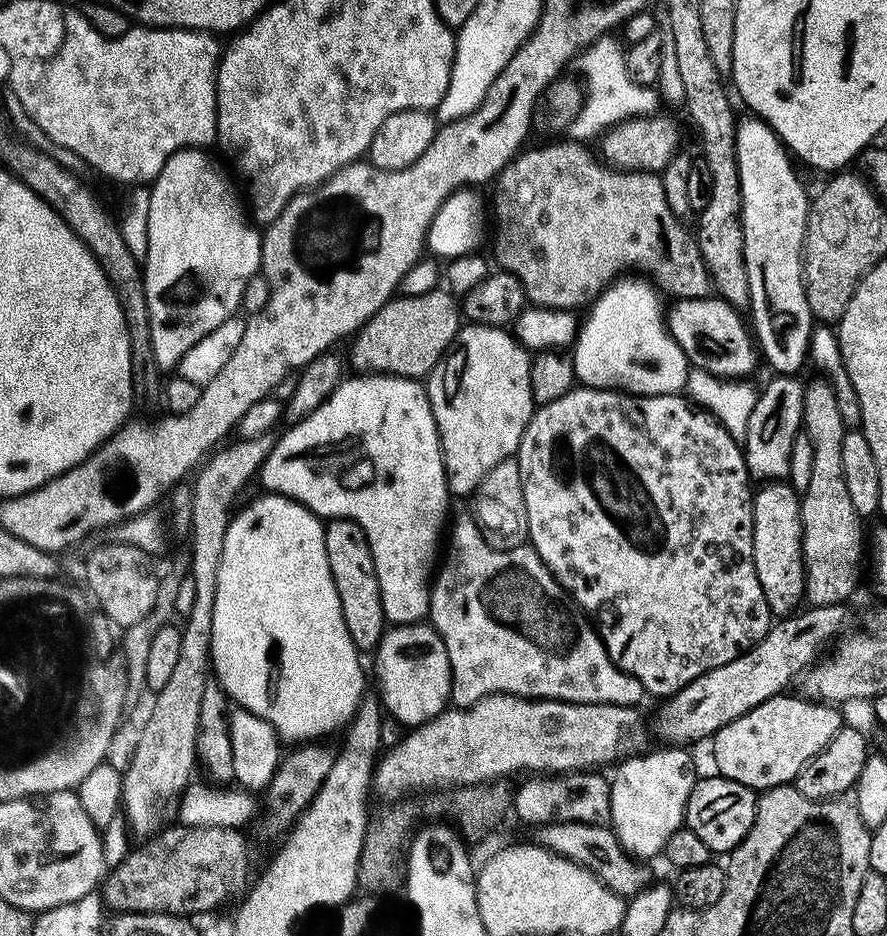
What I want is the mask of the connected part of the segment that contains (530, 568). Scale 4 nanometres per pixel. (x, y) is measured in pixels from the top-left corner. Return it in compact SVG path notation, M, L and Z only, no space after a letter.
M465 514L453 526L452 533L450 532L451 528L446 536L448 553L445 556L443 553L442 563L439 565L430 585L427 619L442 638L442 642L446 646L446 654L450 658L450 666L452 667L452 694L450 700L455 707L471 708L482 698L493 696L499 692L510 694L511 696L522 696L529 700L566 700L569 704L617 704L627 708L639 705L639 700L645 699L646 693L644 687L638 682L638 678L629 676L627 672L622 671L613 662L603 640L600 638L599 631L594 627L593 621L573 603L569 597L568 590L558 583L552 571L544 565L542 558L538 558L538 554L531 546L521 546L510 550L492 548L486 542L484 535L480 533L480 528L476 525L475 519L468 514Z

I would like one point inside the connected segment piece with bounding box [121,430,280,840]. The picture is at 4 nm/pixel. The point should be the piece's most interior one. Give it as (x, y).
(164, 758)

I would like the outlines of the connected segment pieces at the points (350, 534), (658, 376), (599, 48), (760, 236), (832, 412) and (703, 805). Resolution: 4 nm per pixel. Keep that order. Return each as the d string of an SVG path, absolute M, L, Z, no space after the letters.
M329 519L324 524L326 562L330 562L330 574L334 578L334 590L338 590L338 602L342 602L342 618L346 618L346 630L354 638L354 646L361 653L371 653L380 645L386 631L382 610L382 594L378 590L378 574L374 574L374 554L370 554L370 542L352 520Z
M620 278L617 279L608 288L605 288L595 300L592 301L587 309L588 317L583 317L582 323L579 325L574 341L574 347L571 349L570 355L574 362L574 370L576 371L577 381L586 388L598 388L601 390L619 390L625 394L634 396L675 396L685 391L690 365L688 355L682 350L682 346L678 346L678 342L674 342L674 338L668 332L666 323L665 305L660 305L662 296L659 291L647 279L644 278Z
M605 34L595 40L589 48L585 48L578 57L582 79L582 99L584 109L578 114L578 137L599 137L605 130L613 128L623 120L632 120L635 116L655 116L660 104L660 96L655 87L638 86L638 82L630 82L630 74L626 74L624 65L624 48L619 39L611 40Z
M741 119L736 125L736 157L742 194L740 221L744 227L744 261L750 282L750 331L763 363L765 360L773 368L773 373L796 376L804 360L806 364L809 359L814 327L804 289L804 239L807 234L810 192L808 194L804 189L796 173L797 165L776 131L762 119L747 119Z
M827 379L807 381L804 384L804 419L802 421L802 431L810 438L812 449L814 449L814 471L810 474L810 486L800 496L800 521L802 522L802 550L804 551L804 594L807 603L812 606L823 606L826 604L844 604L847 596L856 588L856 583L860 580L860 559L866 556L866 528L862 525L862 517L854 510L854 502L850 502L850 493L846 491L846 474L842 474L842 438L846 431L846 425L842 418L842 410L838 410L838 398L836 390Z
M719 774L697 779L684 812L686 826L706 842L714 854L730 854L744 841L750 826L754 826L757 793L742 782L728 780Z

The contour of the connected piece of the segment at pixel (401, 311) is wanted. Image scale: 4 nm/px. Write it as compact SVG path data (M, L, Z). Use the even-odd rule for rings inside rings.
M437 290L437 291L434 291L434 292L431 292L430 294L418 294L417 296L401 296L401 295L397 295L395 298L391 299L388 301L388 303L384 304L381 306L380 309L378 309L370 319L368 319L360 328L359 332L355 333L355 335L353 335L351 337L351 340L350 340L350 345L352 344L352 349L349 350L348 352L348 356L347 356L347 359L350 361L350 364L351 364L351 360L352 359L352 364L354 367L356 367L355 371L357 373L360 373L360 374L383 374L383 375L386 375L386 376L405 376L407 378L407 380L420 380L421 378L427 378L429 376L432 375L432 371L434 370L434 366L436 365L436 363L438 363L438 361L440 359L442 359L444 357L444 353L447 352L448 348L450 345L452 345L452 340L453 338L456 337L456 334L457 332L460 331L462 327L462 312L461 312L461 309L458 307L458 300L457 300L457 297L455 295L453 295L453 293L447 291L447 290Z

